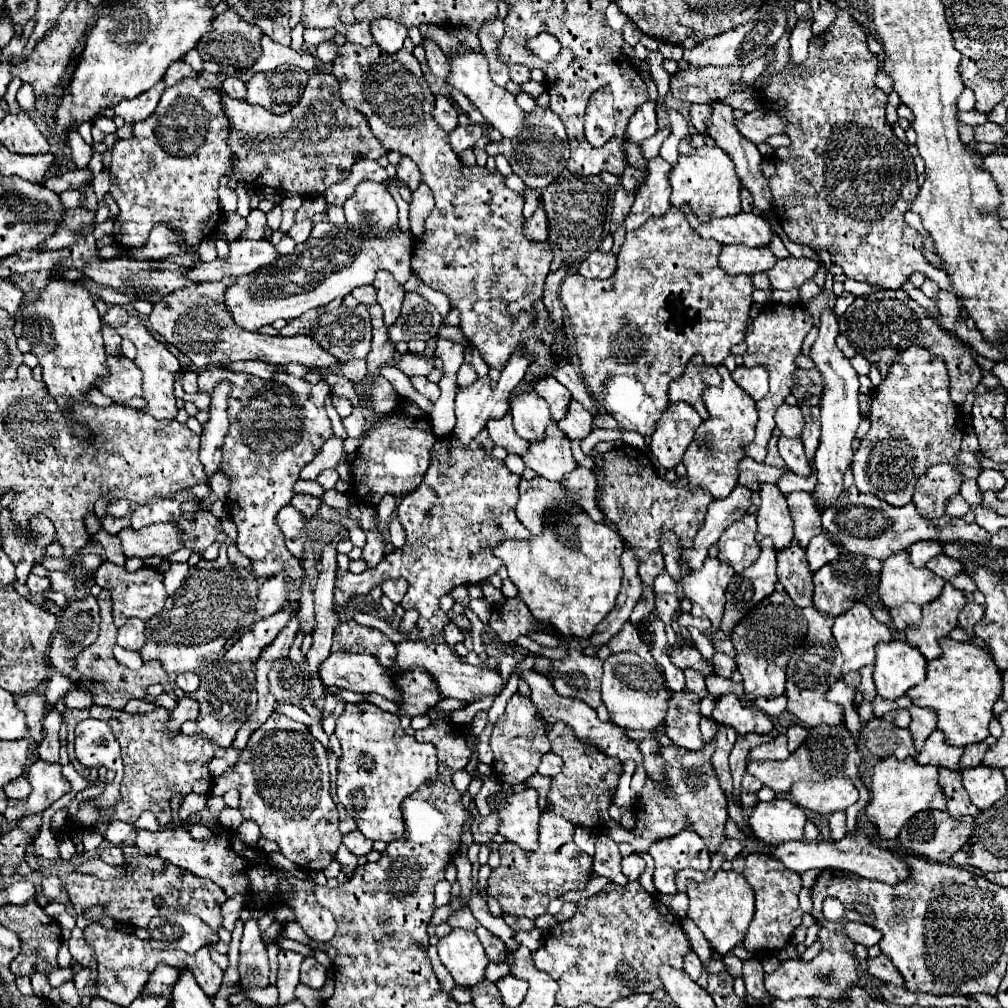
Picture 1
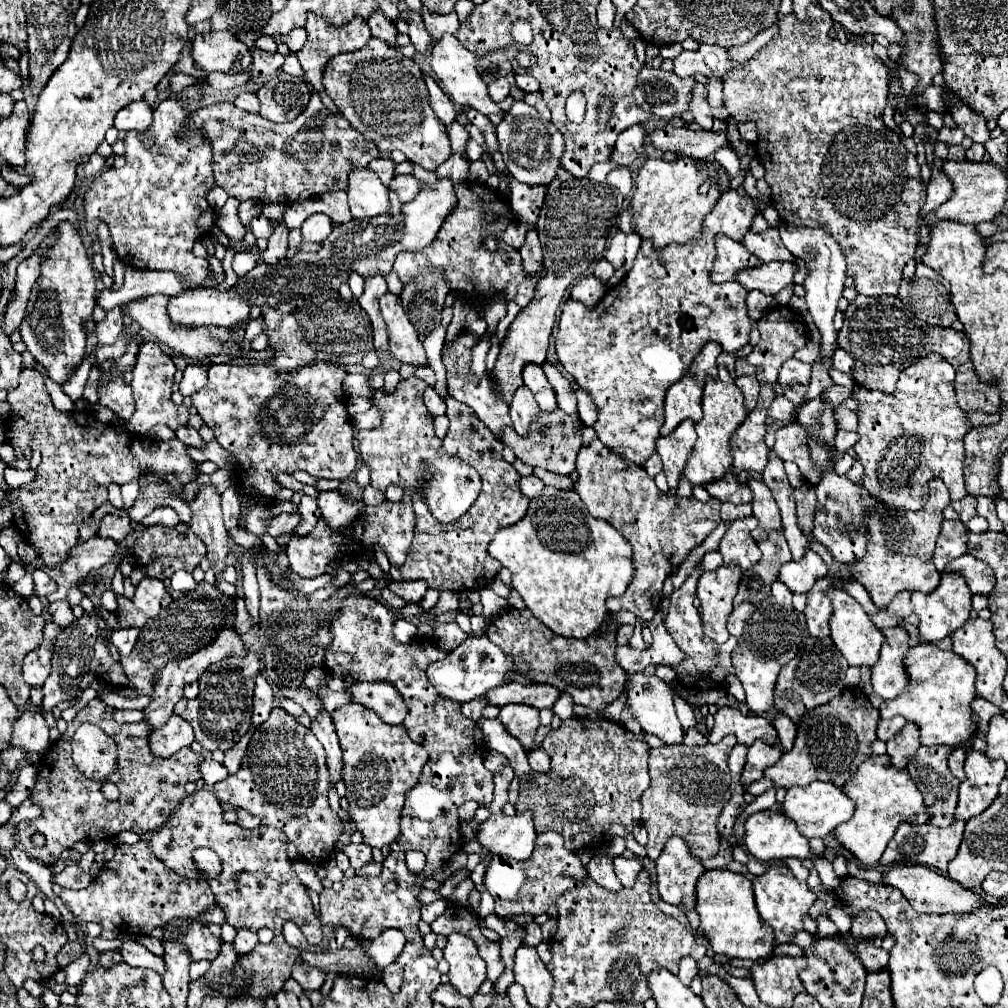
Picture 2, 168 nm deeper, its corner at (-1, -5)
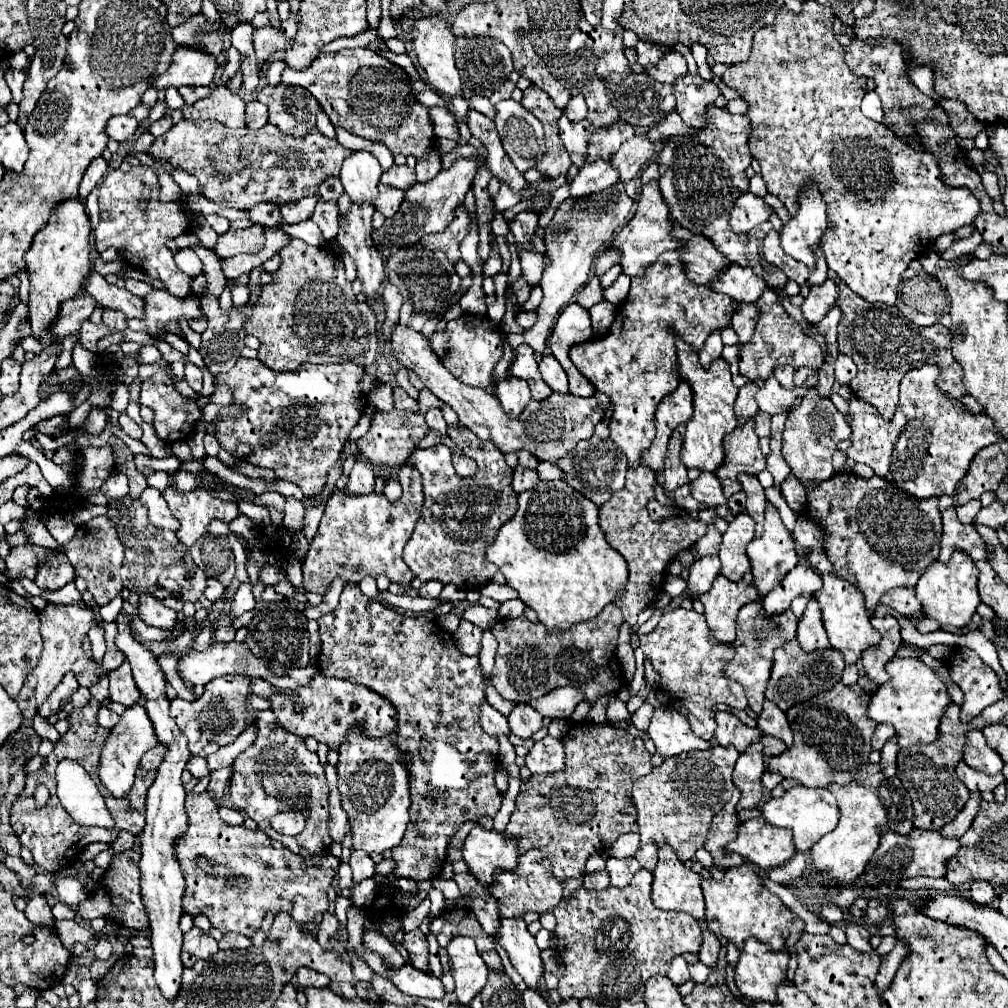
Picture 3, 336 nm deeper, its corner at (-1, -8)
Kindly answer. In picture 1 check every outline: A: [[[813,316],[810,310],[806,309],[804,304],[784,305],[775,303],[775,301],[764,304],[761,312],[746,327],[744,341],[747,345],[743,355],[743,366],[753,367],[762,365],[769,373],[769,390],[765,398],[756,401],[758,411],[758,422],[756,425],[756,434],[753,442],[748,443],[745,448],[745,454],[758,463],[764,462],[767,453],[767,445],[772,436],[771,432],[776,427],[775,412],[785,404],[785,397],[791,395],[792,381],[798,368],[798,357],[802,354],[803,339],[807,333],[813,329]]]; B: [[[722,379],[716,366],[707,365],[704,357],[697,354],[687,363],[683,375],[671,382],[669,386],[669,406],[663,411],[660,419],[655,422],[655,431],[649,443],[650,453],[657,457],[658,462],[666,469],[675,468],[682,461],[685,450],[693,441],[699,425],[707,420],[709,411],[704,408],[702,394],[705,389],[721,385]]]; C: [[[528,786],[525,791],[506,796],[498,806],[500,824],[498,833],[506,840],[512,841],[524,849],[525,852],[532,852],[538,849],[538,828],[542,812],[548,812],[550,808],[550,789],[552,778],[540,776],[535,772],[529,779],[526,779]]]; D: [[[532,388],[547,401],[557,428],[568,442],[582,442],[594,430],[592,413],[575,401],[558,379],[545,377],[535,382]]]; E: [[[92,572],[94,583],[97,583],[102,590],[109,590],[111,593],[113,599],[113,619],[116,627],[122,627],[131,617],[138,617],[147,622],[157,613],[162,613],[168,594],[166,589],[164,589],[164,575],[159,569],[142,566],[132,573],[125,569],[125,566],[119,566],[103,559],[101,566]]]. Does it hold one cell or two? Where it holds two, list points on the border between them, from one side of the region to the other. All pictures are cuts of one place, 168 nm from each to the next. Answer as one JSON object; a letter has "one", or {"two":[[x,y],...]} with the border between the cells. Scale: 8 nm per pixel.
{"A":"one","B":{"two":[[670,403],[684,400],[704,419]]},"C":{"two":[[528,788],[531,787],[536,790],[537,803],[542,811]]},"D":{"two":[[573,399],[565,416],[556,422]]},"E":"one"}

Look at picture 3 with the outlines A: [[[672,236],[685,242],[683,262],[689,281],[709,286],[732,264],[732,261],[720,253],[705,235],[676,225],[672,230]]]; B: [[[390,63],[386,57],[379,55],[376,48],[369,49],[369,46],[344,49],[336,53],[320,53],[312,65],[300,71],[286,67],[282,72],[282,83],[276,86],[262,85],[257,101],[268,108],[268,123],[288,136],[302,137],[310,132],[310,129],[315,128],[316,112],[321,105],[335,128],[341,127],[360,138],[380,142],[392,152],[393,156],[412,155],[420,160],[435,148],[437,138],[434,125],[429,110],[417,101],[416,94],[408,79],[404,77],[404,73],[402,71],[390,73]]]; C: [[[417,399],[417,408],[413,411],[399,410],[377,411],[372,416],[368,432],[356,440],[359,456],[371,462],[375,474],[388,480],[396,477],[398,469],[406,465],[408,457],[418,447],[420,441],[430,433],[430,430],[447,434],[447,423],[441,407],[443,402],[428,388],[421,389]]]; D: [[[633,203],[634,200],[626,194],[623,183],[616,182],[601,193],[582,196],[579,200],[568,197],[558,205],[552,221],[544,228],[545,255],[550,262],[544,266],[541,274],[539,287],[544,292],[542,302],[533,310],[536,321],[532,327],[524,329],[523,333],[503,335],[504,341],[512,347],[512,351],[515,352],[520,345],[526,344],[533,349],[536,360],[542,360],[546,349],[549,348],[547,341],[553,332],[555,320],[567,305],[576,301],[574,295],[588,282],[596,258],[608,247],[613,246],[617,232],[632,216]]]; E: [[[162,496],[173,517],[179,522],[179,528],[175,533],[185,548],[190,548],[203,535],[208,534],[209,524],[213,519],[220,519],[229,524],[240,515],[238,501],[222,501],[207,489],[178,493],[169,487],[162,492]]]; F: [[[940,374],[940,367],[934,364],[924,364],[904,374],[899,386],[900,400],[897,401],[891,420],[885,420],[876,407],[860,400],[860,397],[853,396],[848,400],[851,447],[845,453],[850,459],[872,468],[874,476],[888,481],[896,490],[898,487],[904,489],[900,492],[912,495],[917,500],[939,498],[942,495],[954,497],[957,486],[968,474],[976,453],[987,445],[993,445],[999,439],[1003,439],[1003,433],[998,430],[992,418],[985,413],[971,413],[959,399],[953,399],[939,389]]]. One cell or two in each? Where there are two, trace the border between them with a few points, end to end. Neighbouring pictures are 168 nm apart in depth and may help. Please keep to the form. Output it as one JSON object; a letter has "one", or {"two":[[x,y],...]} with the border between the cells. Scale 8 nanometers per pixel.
{"A":"one","B":{"two":[[282,83],[298,84],[305,88],[320,104]]},"C":{"two":[[440,408],[432,407],[424,416],[425,422],[430,429]]},"D":"one","E":"one","F":"one"}

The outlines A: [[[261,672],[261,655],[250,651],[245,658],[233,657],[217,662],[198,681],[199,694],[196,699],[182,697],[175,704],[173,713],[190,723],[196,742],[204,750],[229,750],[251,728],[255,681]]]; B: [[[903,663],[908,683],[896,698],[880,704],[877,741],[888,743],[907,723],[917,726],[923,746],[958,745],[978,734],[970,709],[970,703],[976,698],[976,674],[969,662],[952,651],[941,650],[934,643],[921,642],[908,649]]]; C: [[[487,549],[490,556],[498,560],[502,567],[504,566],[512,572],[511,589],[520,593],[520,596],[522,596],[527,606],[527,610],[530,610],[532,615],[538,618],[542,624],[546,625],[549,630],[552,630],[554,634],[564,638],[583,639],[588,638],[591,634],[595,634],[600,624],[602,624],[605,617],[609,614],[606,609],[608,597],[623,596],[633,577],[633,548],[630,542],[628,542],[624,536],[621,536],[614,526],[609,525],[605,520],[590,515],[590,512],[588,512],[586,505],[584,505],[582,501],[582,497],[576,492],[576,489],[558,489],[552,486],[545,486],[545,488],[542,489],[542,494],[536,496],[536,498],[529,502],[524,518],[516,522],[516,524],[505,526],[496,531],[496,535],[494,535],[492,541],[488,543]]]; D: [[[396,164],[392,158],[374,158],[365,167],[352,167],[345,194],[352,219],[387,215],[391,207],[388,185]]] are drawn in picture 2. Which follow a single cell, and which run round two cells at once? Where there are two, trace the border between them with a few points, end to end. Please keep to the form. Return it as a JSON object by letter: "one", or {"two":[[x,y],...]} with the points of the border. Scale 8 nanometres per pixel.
{"A":"one","B":{"two":[[881,719],[900,716],[906,723]]},"C":"one","D":{"two":[[366,165],[378,176],[387,187]]}}

